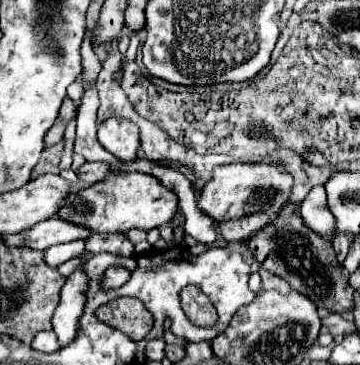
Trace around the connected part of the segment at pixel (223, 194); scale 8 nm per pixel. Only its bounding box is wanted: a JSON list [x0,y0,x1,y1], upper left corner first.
[197,164,293,222]

